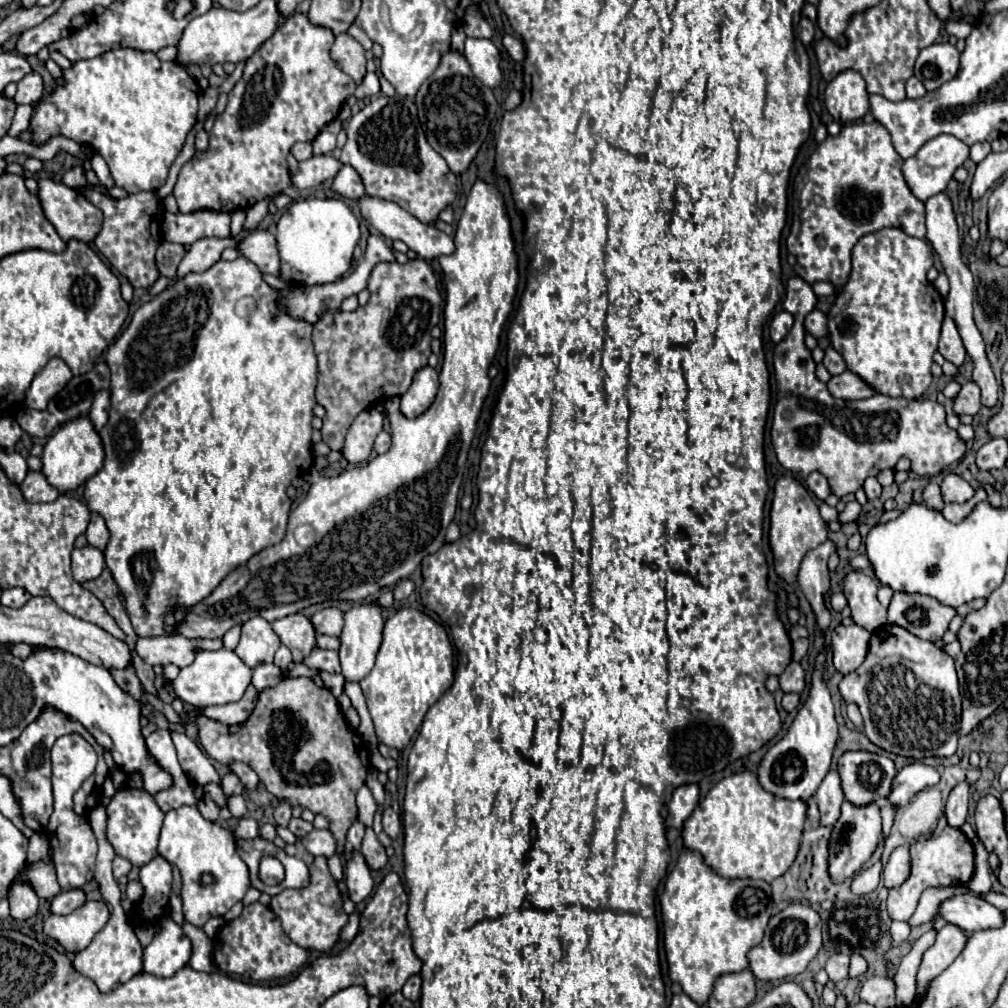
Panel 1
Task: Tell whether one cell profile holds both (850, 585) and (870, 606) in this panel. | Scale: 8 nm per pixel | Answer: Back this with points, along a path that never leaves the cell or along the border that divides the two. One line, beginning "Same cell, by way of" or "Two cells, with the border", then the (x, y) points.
Same cell, by way of (863, 586)

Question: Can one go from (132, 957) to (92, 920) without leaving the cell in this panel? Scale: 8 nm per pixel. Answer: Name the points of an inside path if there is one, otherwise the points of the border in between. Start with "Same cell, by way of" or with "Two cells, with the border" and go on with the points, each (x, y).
Two cells, with the border (75, 954), (86, 949), (94, 940), (94, 937), (104, 929), (111, 915), (110, 907)

